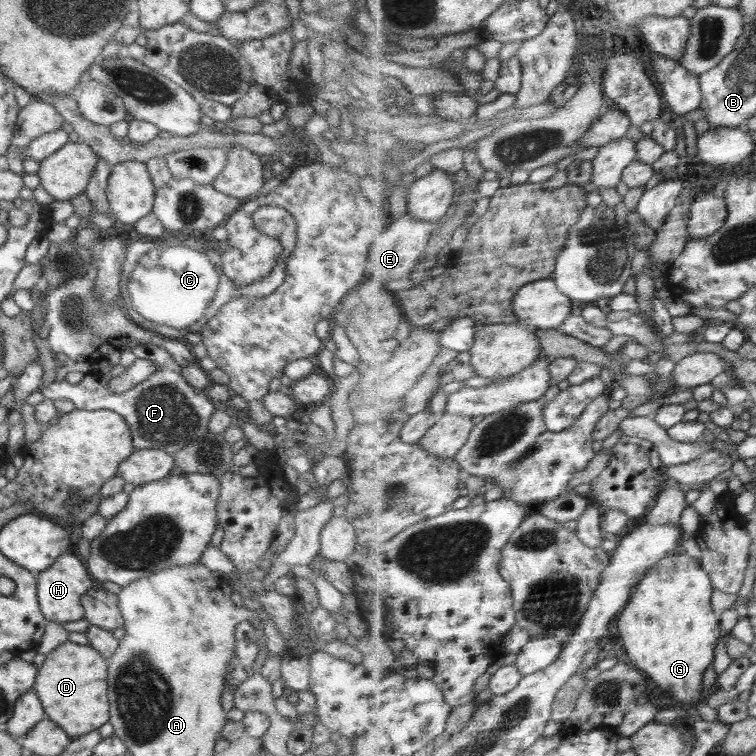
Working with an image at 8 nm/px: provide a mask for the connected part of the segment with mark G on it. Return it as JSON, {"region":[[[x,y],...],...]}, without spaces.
{"region":[[[688,554],[666,557],[651,568],[647,577],[640,582],[626,608],[618,616],[618,634],[621,639],[621,654],[642,670],[660,689],[683,703],[685,709],[695,707],[701,718],[722,722],[719,709],[712,708],[707,699],[702,699],[702,688],[706,673],[716,660],[716,644],[722,636],[720,612],[713,605],[715,588],[713,578],[703,566],[703,561]]]}

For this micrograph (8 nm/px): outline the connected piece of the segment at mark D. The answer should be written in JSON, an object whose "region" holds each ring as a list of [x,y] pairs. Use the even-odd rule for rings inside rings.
{"region":[[[66,641],[46,655],[33,686],[46,714],[71,738],[99,729],[108,722],[106,662],[90,645]]]}

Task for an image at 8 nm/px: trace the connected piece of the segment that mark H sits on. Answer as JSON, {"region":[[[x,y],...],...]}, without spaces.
{"region":[[[66,552],[61,554],[52,566],[35,575],[37,577],[37,599],[46,620],[63,623],[84,618],[85,612],[80,597],[92,586],[92,580],[81,557],[75,552]]]}

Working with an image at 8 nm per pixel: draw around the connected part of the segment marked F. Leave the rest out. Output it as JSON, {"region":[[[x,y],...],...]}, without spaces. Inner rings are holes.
{"region":[[[139,345],[135,352],[138,359],[151,360],[157,369],[144,382],[122,394],[112,394],[108,390],[108,381],[115,377],[110,371],[104,374],[96,371],[86,373],[84,379],[77,384],[56,379],[40,391],[52,402],[69,400],[80,410],[112,410],[130,428],[136,449],[162,450],[174,456],[184,446],[190,445],[192,440],[198,440],[202,434],[209,432],[208,424],[218,404],[210,400],[205,390],[193,388],[186,382],[180,366],[166,349],[156,345]]]}

